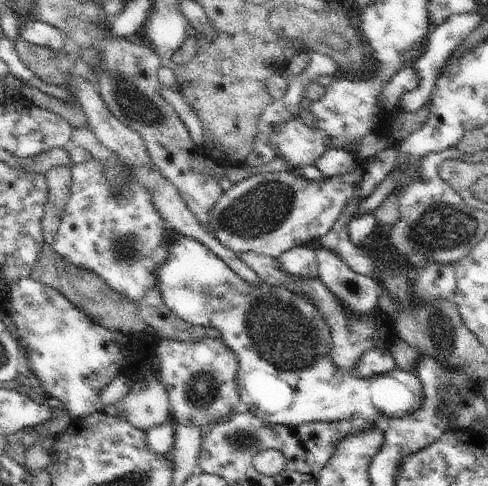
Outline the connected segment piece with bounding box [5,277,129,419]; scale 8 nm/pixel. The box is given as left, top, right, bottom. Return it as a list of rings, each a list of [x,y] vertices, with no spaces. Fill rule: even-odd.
[[[21,277],[14,282],[11,290],[5,293],[10,304],[10,315],[19,333],[19,346],[24,352],[24,363],[42,384],[43,392],[57,398],[68,411],[70,419],[84,419],[95,413],[105,411],[100,401],[100,394],[108,387],[114,378],[120,374],[125,365],[125,349],[129,336],[111,332],[95,324],[82,310],[79,310],[68,298],[58,290],[47,286],[31,277]]]

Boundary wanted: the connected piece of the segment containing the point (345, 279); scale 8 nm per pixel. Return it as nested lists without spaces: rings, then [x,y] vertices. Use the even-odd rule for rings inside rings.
[[[320,247],[315,252],[317,259],[317,274],[320,281],[335,295],[344,307],[349,309],[349,315],[365,315],[378,309],[377,299],[381,282],[376,277],[363,276],[352,271],[348,264],[337,253]]]

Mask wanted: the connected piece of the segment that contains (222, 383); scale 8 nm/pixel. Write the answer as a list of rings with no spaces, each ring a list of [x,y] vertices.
[[[164,339],[157,346],[159,378],[169,397],[169,408],[174,422],[207,430],[215,421],[233,413],[239,401],[236,385],[237,357],[219,339],[181,342]]]

